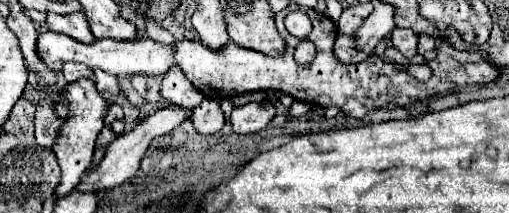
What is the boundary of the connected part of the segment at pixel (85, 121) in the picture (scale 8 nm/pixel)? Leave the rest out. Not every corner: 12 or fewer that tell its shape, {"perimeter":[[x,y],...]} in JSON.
{"perimeter":[[86,77],[64,87],[70,109],[52,149],[70,193],[92,163],[110,103]]}

